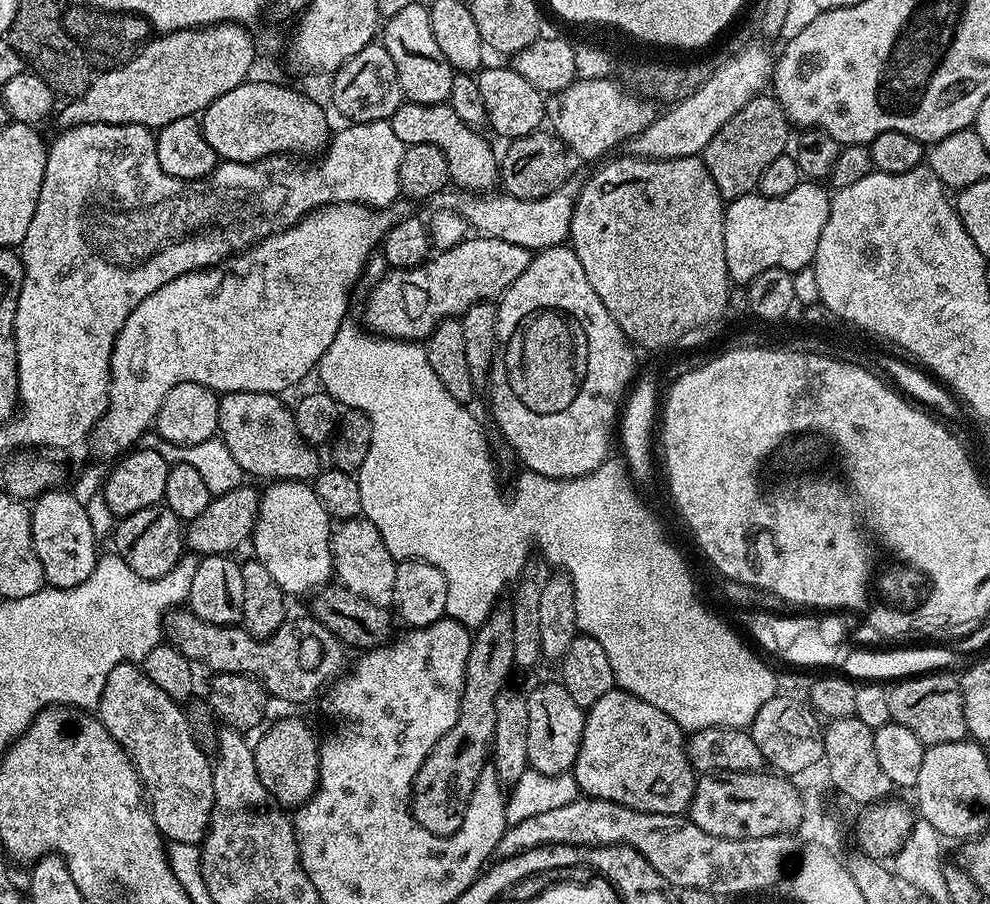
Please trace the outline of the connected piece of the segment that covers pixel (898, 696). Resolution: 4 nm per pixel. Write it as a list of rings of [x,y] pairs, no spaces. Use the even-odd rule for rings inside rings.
[[[941,670],[931,674],[910,676],[895,681],[887,689],[891,719],[906,726],[906,730],[911,730],[913,734],[918,734],[918,738],[925,746],[958,742],[968,736],[960,681],[955,675],[952,677],[947,676],[948,674],[947,671]]]

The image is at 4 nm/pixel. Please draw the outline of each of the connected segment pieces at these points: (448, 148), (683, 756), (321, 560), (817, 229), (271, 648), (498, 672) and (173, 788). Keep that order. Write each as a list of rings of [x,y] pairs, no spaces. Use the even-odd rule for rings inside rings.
[[[401,102],[394,110],[390,121],[394,134],[398,134],[404,145],[429,144],[436,146],[446,156],[446,166],[451,183],[457,189],[484,194],[498,180],[498,152],[488,145],[484,136],[479,136],[477,129],[467,124],[454,114],[451,106],[443,104],[414,104]]]
[[[617,686],[611,688],[594,706],[586,710],[582,742],[571,775],[575,777],[579,791],[593,800],[605,800],[650,814],[679,816],[692,807],[692,795],[696,789],[698,773],[688,757],[685,729],[670,714],[662,714],[658,706],[642,702],[634,694]]]
[[[277,480],[265,488],[268,489],[259,493],[260,505],[250,537],[250,548],[256,551],[253,552],[255,559],[270,570],[271,577],[283,593],[289,597],[307,597],[325,587],[334,576],[333,517],[322,506],[311,483],[303,480]]]
[[[802,182],[798,186],[794,186],[794,190],[790,190],[790,194],[786,194],[782,198],[770,198],[753,194],[751,196],[743,196],[737,200],[727,201],[724,209],[724,245],[726,246],[726,266],[728,267],[728,279],[733,285],[747,286],[754,278],[758,278],[758,274],[762,274],[762,270],[774,270],[781,268],[787,272],[795,274],[798,270],[809,267],[815,261],[816,251],[818,250],[818,238],[822,238],[822,226],[826,226],[826,218],[830,214],[830,192],[827,187],[821,186],[816,182]]]
[[[176,610],[171,613],[166,624],[166,632],[171,643],[180,649],[180,653],[193,665],[205,664],[212,674],[229,672],[232,675],[251,677],[265,689],[269,697],[289,700],[292,704],[304,704],[316,695],[323,693],[344,671],[346,662],[345,645],[324,624],[305,616],[302,620],[289,619],[267,640],[257,640],[242,626],[221,626],[202,622],[191,610]]]
[[[493,611],[483,626],[473,633],[463,680],[459,718],[431,748],[412,784],[412,816],[428,833],[449,836],[461,828],[474,786],[490,756],[495,734],[497,700],[515,667],[512,617],[509,613],[500,611]]]
[[[132,662],[120,663],[110,672],[106,678],[106,686],[102,690],[102,698],[100,699],[100,707],[98,715],[102,723],[106,726],[106,730],[114,738],[114,742],[118,742],[118,746],[122,746],[122,750],[132,760],[132,764],[136,768],[140,779],[144,781],[144,795],[148,802],[148,809],[152,811],[154,822],[158,826],[161,836],[165,841],[174,844],[194,844],[199,845],[205,834],[208,833],[208,823],[212,821],[212,807],[214,806],[214,778],[212,777],[212,765],[204,760],[202,748],[198,740],[190,734],[190,726],[188,725],[188,717],[185,709],[179,703],[166,695],[166,693],[154,682],[150,682],[150,678],[145,675],[143,669]]]

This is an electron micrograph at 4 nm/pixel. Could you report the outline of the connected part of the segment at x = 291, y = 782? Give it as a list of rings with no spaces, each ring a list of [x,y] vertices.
[[[284,716],[274,721],[268,733],[260,741],[255,741],[254,766],[258,766],[258,778],[277,805],[285,804],[280,806],[295,810],[315,794],[320,782],[320,745],[321,741],[318,736],[316,740],[311,726],[296,716]]]

